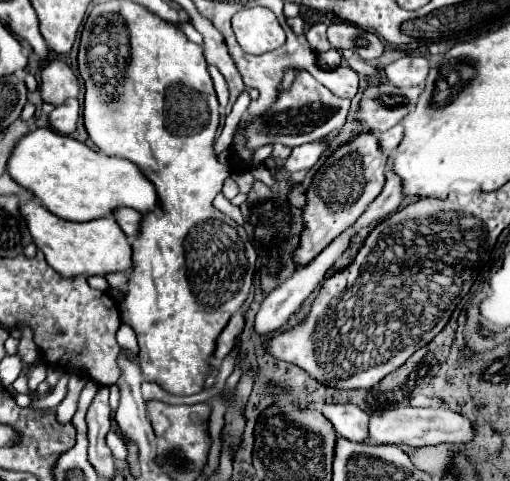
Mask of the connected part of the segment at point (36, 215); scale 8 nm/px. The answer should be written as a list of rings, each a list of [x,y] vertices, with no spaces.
[[[37,199],[21,205],[21,213],[27,217],[29,231],[33,235],[35,245],[45,253],[47,263],[65,277],[77,277],[77,275],[107,275],[107,273],[127,273],[133,269],[133,249],[129,245],[129,239],[117,225],[113,217],[95,219],[87,223],[73,223],[65,221],[51,211],[47,211]]]

